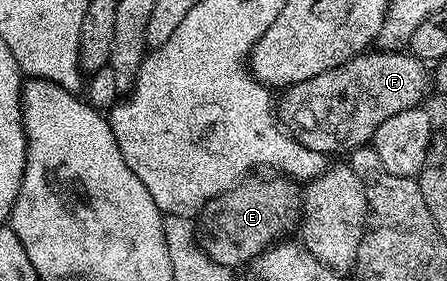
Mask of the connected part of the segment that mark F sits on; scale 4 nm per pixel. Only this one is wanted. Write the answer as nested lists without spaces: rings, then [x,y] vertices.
[[[373,49],[368,53],[354,55],[353,58],[348,59],[343,65],[339,65],[335,69],[327,69],[327,73],[319,73],[319,77],[311,77],[307,81],[299,81],[293,87],[284,88],[282,97],[280,96],[279,102],[276,104],[275,111],[279,116],[282,127],[286,128],[293,138],[304,145],[307,149],[317,151],[321,155],[329,157],[332,156],[332,151],[341,151],[344,147],[348,149],[356,149],[358,147],[366,146],[372,140],[375,129],[379,129],[379,125],[383,125],[383,121],[387,121],[387,117],[395,117],[395,113],[403,113],[412,107],[421,107],[424,104],[425,94],[428,93],[429,87],[431,91],[431,75],[425,72],[426,64],[420,59],[416,59],[411,54],[406,53],[404,50],[400,51],[386,51],[384,49]]]

